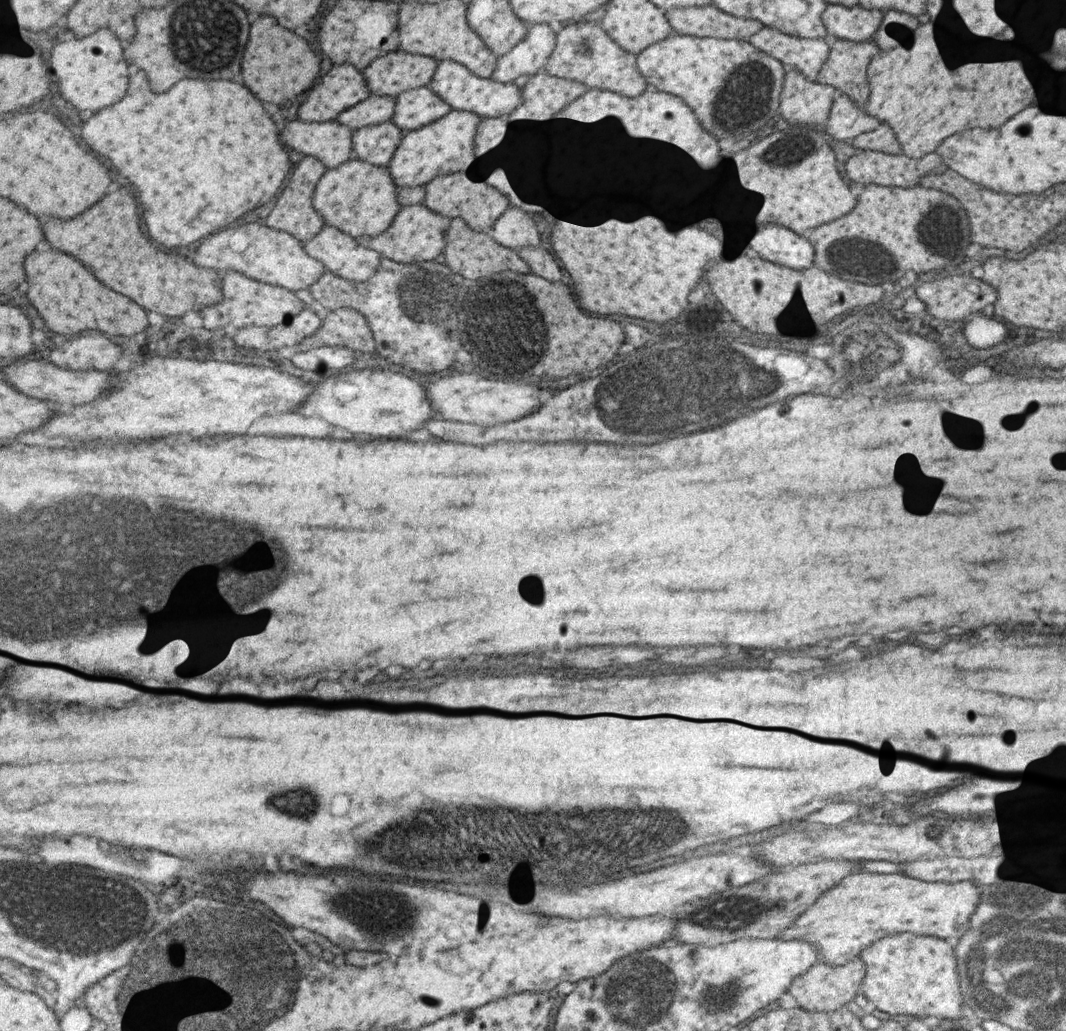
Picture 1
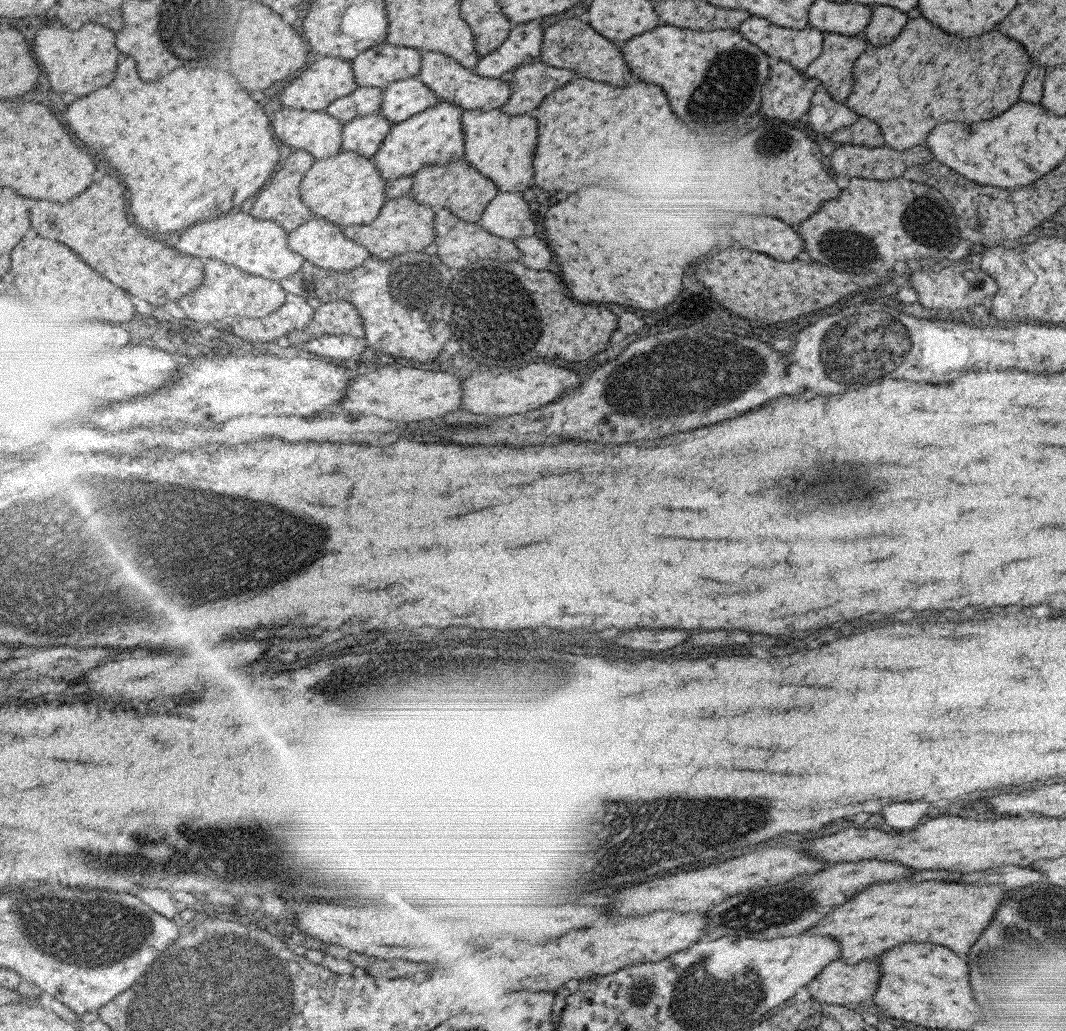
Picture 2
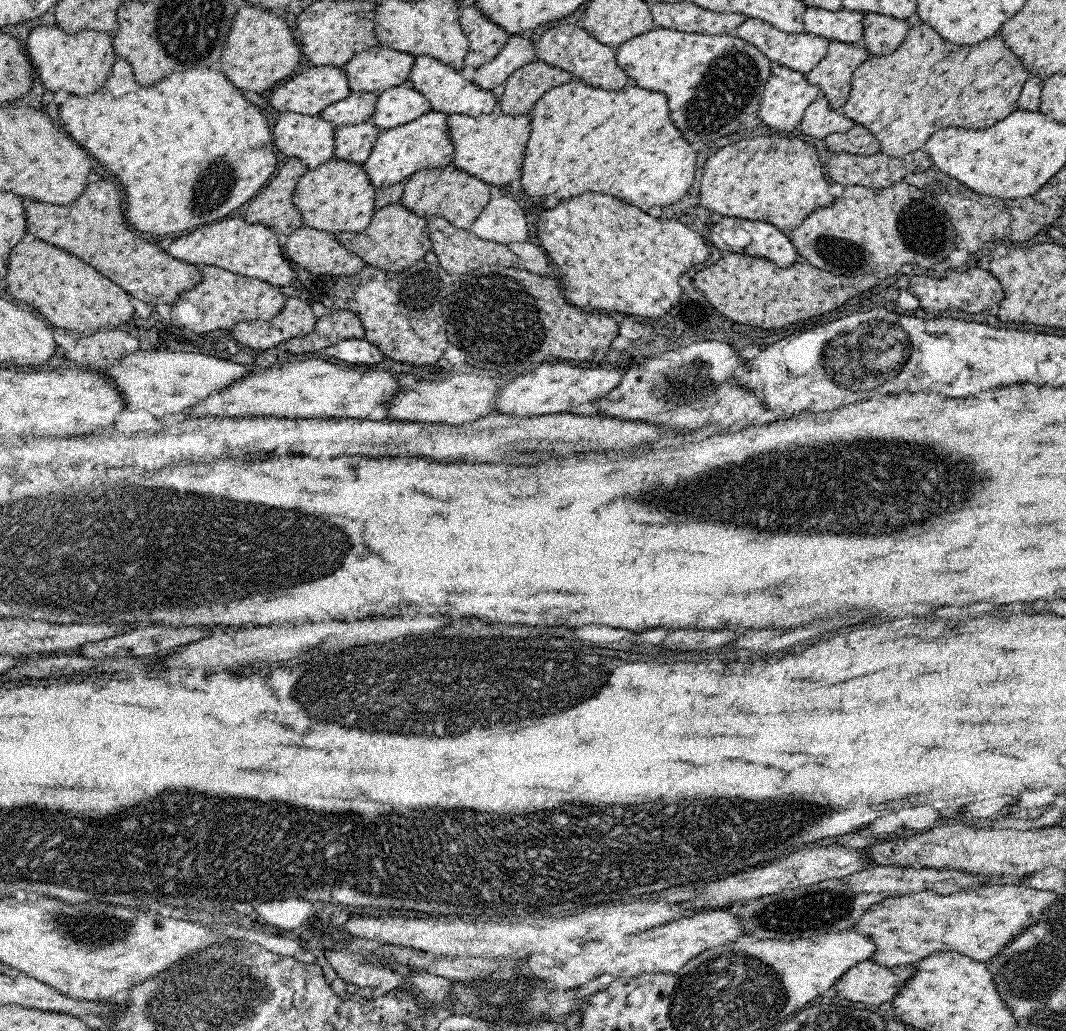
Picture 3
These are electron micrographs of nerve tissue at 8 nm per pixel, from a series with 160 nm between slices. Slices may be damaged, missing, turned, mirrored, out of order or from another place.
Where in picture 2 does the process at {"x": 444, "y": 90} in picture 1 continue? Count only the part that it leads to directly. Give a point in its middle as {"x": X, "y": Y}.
{"x": 453, "y": 83}

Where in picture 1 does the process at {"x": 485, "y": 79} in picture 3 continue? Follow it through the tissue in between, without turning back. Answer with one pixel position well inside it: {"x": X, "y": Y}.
{"x": 529, "y": 57}

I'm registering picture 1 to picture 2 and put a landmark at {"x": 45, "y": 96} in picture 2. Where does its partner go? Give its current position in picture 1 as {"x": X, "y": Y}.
{"x": 50, "y": 104}

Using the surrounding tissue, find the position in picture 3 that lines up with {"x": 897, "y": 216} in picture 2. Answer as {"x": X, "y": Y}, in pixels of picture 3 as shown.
{"x": 902, "y": 222}

